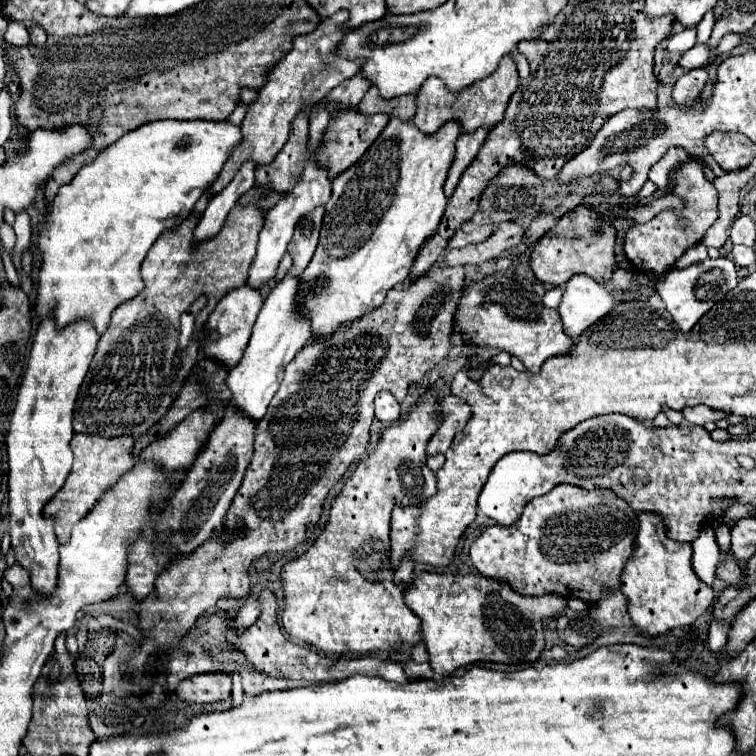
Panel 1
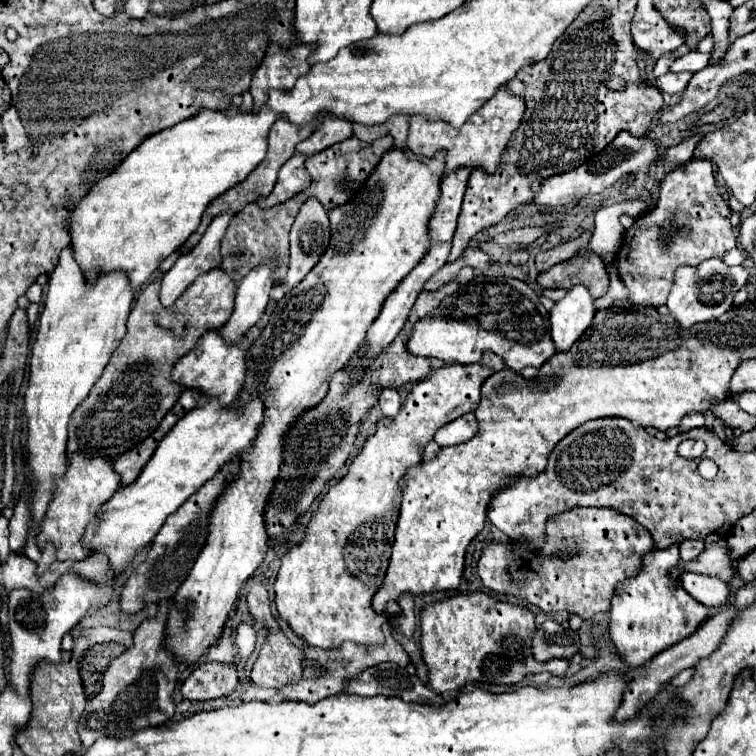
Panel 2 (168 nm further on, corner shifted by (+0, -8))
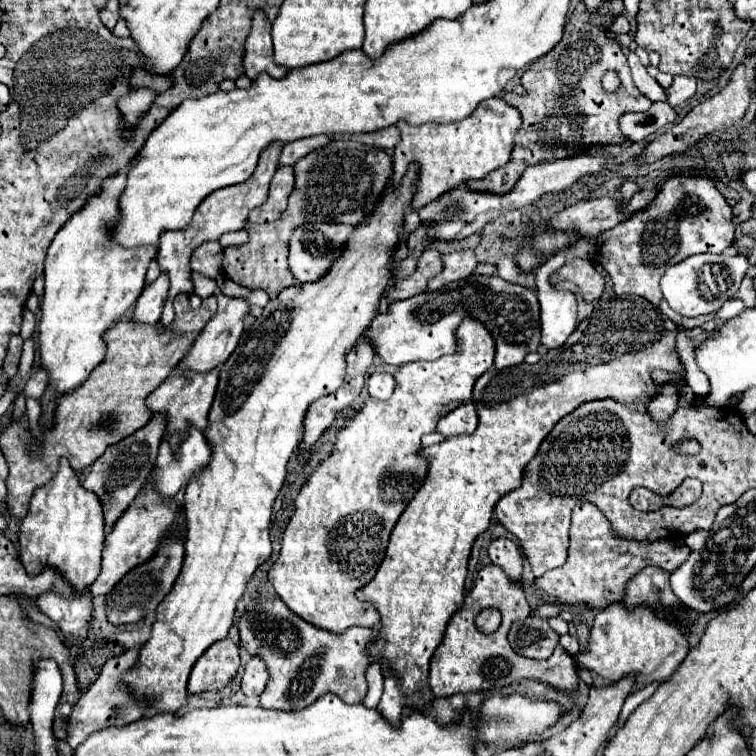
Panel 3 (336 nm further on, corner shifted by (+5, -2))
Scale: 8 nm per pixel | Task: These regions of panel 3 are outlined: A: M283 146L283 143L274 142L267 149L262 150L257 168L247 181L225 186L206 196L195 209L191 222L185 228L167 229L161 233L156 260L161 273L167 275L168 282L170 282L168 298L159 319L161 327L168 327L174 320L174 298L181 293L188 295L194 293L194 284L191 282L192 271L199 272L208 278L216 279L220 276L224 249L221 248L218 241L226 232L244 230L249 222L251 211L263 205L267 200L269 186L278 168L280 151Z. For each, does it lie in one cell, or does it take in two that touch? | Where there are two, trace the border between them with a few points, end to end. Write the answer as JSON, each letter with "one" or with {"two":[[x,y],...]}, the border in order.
{"A":{"two":[[217,241],[202,243],[191,254],[189,264],[192,270]]}}

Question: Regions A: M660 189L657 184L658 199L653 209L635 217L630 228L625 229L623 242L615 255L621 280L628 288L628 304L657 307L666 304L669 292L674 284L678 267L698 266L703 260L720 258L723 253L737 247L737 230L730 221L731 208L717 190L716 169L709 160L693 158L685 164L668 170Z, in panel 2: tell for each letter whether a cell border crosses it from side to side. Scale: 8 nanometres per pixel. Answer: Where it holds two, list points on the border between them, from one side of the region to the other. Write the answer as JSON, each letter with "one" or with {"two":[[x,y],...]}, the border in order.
{"A":"one"}

